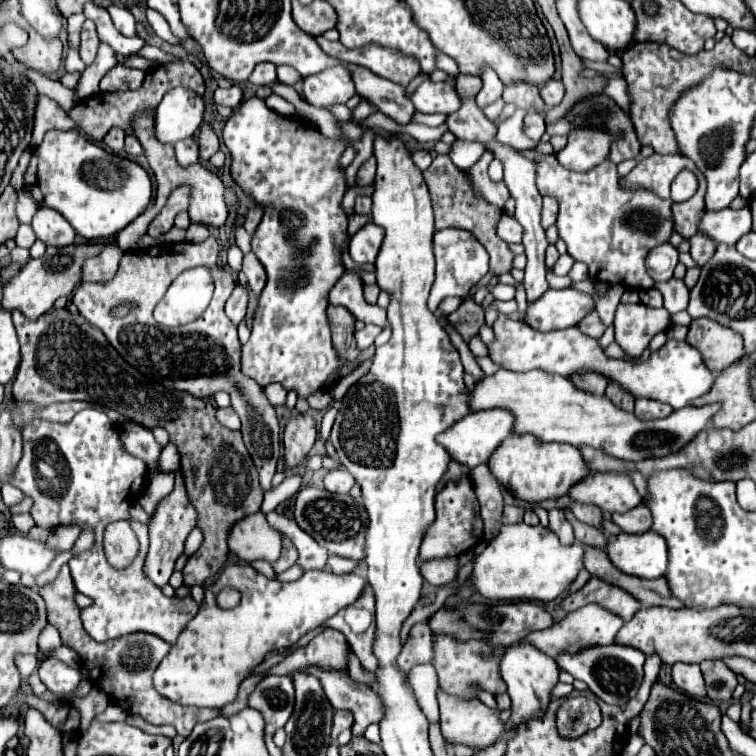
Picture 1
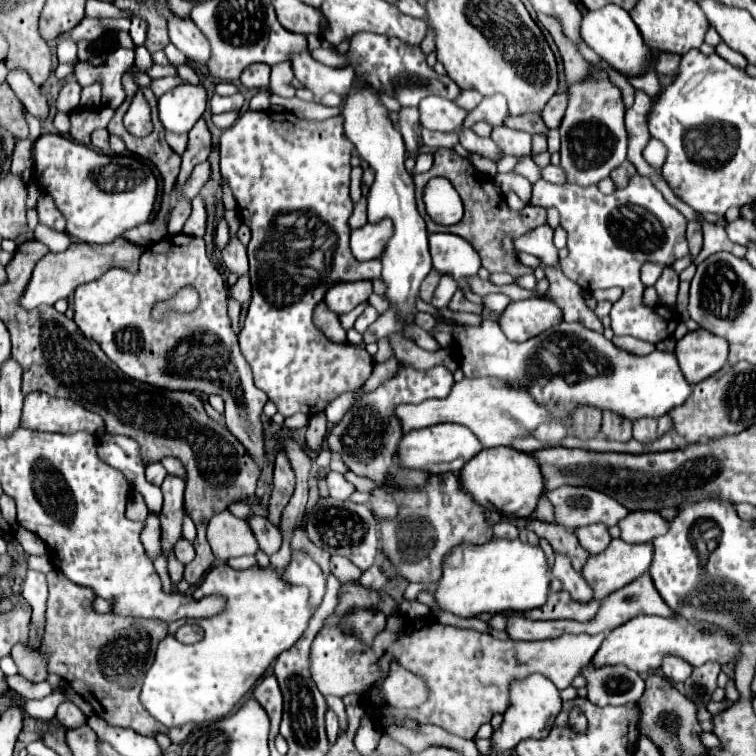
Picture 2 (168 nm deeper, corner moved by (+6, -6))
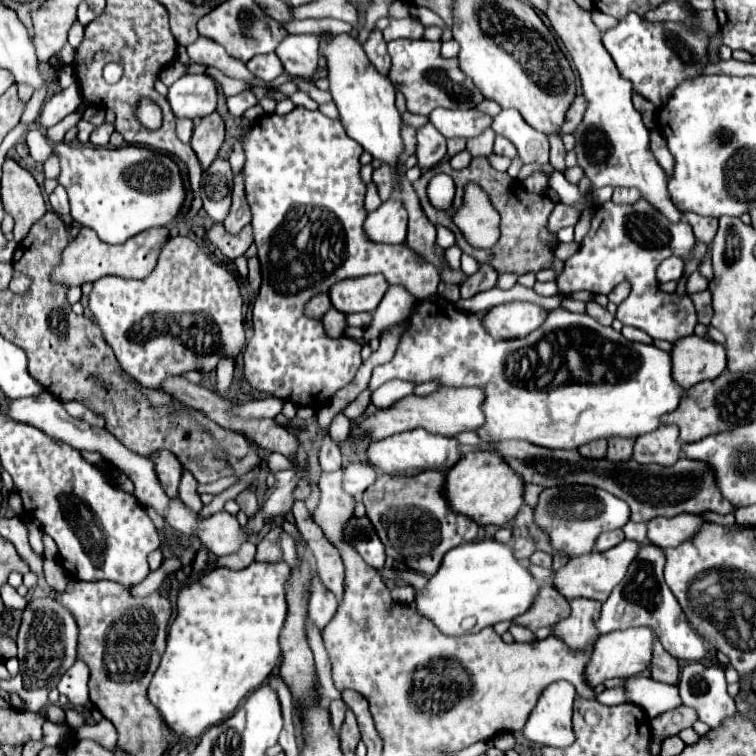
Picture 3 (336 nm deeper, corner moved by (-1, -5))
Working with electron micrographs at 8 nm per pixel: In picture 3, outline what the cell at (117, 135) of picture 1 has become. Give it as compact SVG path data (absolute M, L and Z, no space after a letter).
M103 123L103 125L99 125L93 133L91 133L91 143L93 145L97 145L97 147L107 147L109 145L109 137L111 137L111 133L115 131L115 127L111 125L111 123Z

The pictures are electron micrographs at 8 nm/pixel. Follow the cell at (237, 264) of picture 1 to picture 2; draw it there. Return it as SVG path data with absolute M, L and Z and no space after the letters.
M222 218L222 220L218 222L218 228L216 228L216 246L222 250L222 248L226 248L228 240L230 240L230 236L228 236L228 226L226 226L226 220Z

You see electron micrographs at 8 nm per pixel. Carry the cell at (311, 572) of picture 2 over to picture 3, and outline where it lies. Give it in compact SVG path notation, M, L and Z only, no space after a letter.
M315 575L313 585L311 585L311 601L309 601L309 619L317 625L317 629L323 629L335 615L337 611L337 599L327 591L319 577Z

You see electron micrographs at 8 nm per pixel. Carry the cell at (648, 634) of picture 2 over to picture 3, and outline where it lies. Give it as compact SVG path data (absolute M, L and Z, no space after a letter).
M633 627L625 631L613 631L601 635L599 641L593 645L591 659L585 667L585 679L589 687L597 687L607 679L613 677L633 677L645 673L651 663L651 645L653 645L653 631L651 627Z

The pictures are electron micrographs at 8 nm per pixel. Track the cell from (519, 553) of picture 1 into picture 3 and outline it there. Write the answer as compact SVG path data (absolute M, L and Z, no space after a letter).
M477 541L447 551L439 571L429 577L429 583L421 591L417 591L413 607L445 635L459 637L477 633L483 627L493 627L499 621L513 621L531 607L537 591L539 585L527 567L515 561L509 545Z

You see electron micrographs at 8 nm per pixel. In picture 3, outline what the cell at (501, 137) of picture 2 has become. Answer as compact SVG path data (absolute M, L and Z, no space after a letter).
M495 137L495 147L493 147L493 153L495 155L507 155L507 157L517 157L517 151L515 151L515 147L511 145L511 141L507 141L507 139L503 139L503 137Z

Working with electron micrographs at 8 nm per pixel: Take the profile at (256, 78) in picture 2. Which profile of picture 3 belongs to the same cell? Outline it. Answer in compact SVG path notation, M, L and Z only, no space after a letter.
M275 53L257 55L255 59L251 59L247 63L247 67L261 81L273 81L283 73L283 65L281 65L281 61L279 61L279 57Z

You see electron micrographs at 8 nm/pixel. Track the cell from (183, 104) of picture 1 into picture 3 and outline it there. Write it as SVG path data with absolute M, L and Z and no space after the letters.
M183 75L169 87L167 101L175 117L205 117L217 107L217 85L209 75Z

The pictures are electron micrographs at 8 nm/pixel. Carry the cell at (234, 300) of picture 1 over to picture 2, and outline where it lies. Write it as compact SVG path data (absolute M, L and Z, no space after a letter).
M248 276L238 278L238 282L236 282L234 286L230 286L228 294L230 294L232 300L236 300L236 302L240 302L240 304L242 304L244 300L250 300L250 280L248 280Z

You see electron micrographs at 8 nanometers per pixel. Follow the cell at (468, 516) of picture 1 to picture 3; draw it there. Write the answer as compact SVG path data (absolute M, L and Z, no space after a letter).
M423 471L415 477L393 477L379 473L377 481L363 493L363 505L389 557L401 561L411 571L431 577L443 555L463 543L477 539L477 523L463 515L455 515L443 497L443 471Z

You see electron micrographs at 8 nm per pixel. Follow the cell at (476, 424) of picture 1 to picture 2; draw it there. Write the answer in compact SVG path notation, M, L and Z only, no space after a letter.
M436 424L436 426L406 432L406 436L398 446L398 460L400 460L400 466L412 468L412 470L424 468L434 474L448 472L448 470L460 472L462 466L468 460L472 460L472 456L476 456L480 450L482 450L480 440L468 428L460 424Z

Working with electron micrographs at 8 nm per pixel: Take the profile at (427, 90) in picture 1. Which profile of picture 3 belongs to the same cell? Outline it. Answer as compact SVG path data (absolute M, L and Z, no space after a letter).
M439 107L429 115L429 121L447 139L455 139L455 137L457 139L473 139L475 135L479 135L491 127L491 117L477 109L461 111L461 109Z

